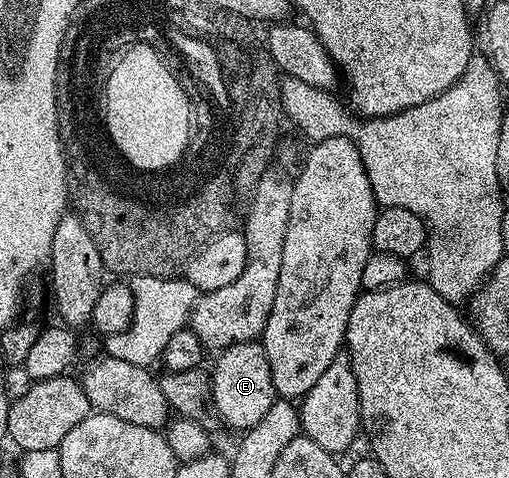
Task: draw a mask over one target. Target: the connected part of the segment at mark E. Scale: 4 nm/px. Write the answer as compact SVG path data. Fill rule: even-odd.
M245 340L221 349L217 356L218 361L210 372L213 411L230 428L245 430L256 426L256 422L268 414L268 406L272 406L276 399L272 370L268 366L264 346L258 340Z

